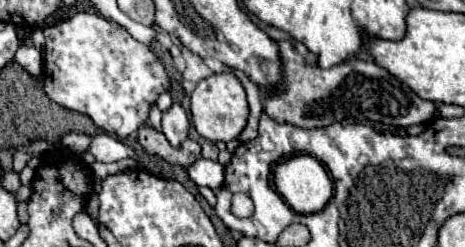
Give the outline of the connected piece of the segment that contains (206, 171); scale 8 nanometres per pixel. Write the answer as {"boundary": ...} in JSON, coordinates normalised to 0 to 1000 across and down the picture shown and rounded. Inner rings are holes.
{"boundary":[[[428,640],[402,696],[424,753],[445,753],[454,769],[471,769],[480,745],[480,672],[471,656]]]}

